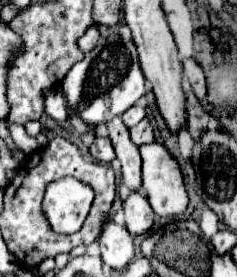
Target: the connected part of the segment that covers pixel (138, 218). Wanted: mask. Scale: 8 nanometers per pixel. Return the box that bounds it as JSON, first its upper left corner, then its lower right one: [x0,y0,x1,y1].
[123,191,155,235]

